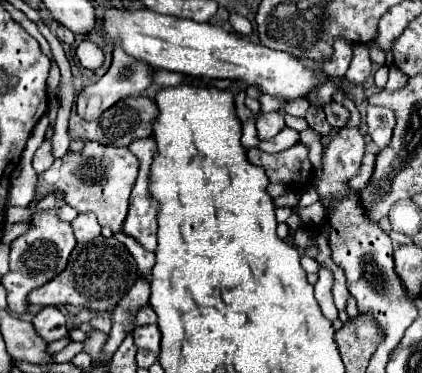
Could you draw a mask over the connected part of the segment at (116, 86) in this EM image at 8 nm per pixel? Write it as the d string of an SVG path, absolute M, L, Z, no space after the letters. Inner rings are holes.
M120 46L114 48L114 58L112 58L112 66L110 70L92 86L86 86L78 98L76 98L76 112L80 118L84 120L96 120L104 110L108 110L114 102L128 98L128 96L138 96L142 94L148 86L150 86L150 70L152 66L148 66L146 62L134 60L128 54L124 54L124 50Z

